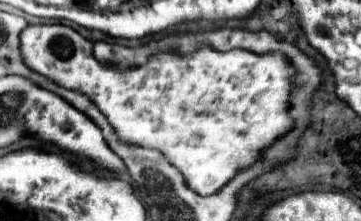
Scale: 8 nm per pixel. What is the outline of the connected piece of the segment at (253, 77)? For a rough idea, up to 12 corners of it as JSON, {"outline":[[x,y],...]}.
{"outline":[[68,25],[22,61],[120,141],[222,191],[292,127],[290,61],[246,49],[102,63]]}

